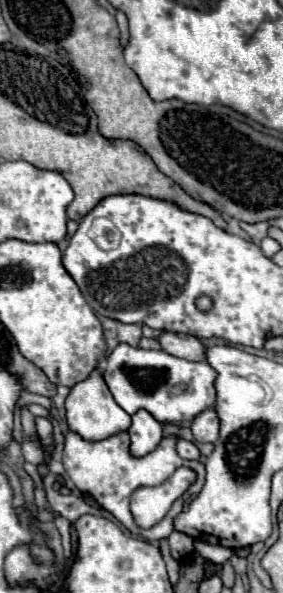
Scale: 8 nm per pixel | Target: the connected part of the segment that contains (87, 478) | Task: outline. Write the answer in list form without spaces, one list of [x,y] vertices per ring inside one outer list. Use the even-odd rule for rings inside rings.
[[[68,432],[66,434],[66,446],[64,446],[64,468],[68,472],[68,476],[72,478],[74,486],[80,490],[80,492],[86,492],[90,494],[104,510],[108,510],[112,516],[116,516],[134,536],[140,536],[148,542],[156,542],[156,540],[164,540],[170,536],[170,532],[174,530],[174,520],[176,516],[182,512],[184,504],[202,490],[204,486],[204,480],[206,480],[206,468],[202,462],[194,462],[194,460],[184,460],[178,456],[176,452],[176,442],[180,438],[178,436],[164,436],[162,442],[156,446],[156,450],[152,450],[150,454],[142,456],[142,458],[136,458],[132,452],[130,452],[130,436],[128,432],[118,432],[110,438],[104,438],[104,440],[96,440],[96,442],[90,442],[90,440],[84,440],[80,434],[76,432]],[[180,466],[190,466],[192,470],[198,472],[198,480],[196,484],[180,498],[174,502],[172,510],[166,514],[166,518],[156,524],[154,528],[150,530],[142,530],[134,524],[132,520],[132,512],[130,512],[130,496],[134,490],[142,488],[142,486],[160,486],[162,482],[166,482],[166,478],[170,478],[174,474],[176,468]]]

